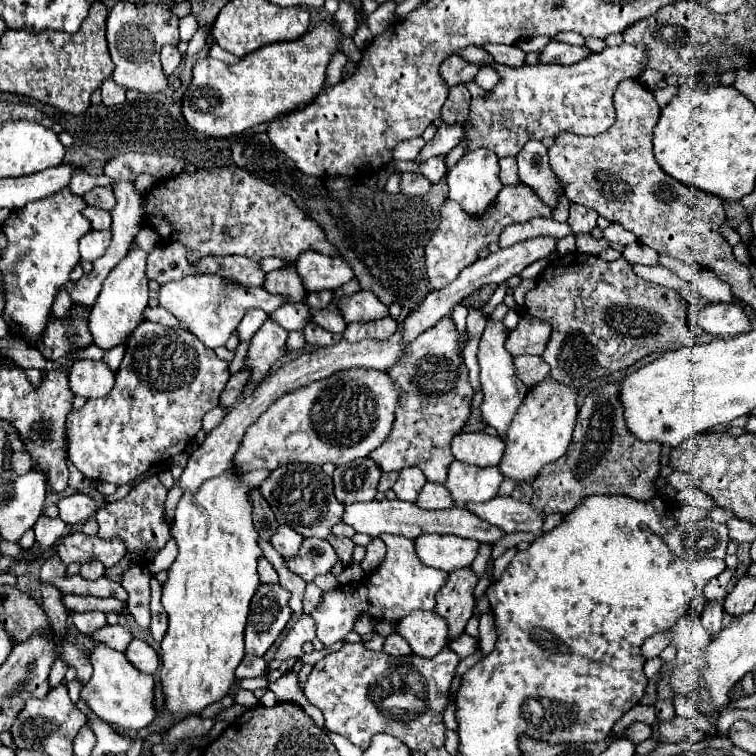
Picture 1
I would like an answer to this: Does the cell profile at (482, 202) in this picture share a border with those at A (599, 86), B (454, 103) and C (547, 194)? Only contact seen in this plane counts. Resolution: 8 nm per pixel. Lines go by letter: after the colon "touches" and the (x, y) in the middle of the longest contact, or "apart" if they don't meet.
A: touches (486, 149)
B: apart
C: apart

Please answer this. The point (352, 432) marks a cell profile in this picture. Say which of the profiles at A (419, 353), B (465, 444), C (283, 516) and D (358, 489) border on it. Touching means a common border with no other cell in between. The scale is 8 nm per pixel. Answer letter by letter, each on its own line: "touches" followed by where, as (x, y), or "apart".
A: touches (394, 412)
B: apart
C: touches (297, 462)
D: touches (352, 462)

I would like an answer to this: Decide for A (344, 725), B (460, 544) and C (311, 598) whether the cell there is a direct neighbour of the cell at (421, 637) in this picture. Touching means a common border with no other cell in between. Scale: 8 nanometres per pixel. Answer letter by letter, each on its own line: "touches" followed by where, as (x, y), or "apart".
A: touches (429, 657)
B: apart
C: apart

